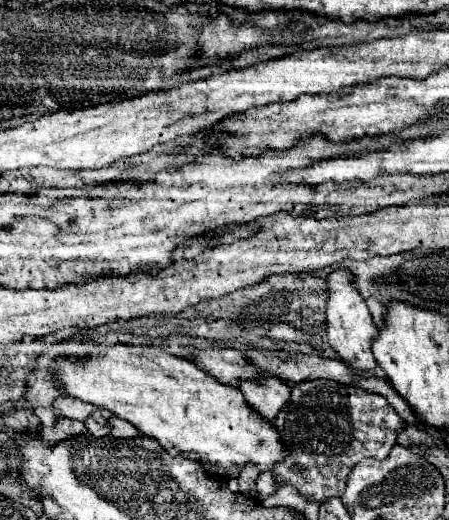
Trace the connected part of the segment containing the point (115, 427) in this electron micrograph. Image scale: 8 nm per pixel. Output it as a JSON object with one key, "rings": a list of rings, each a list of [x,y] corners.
{"rings":[[[109,418],[107,424],[111,428],[111,436],[115,436],[115,438],[133,438],[133,436],[139,436],[139,430],[135,430],[135,426],[131,426],[127,420]]]}

